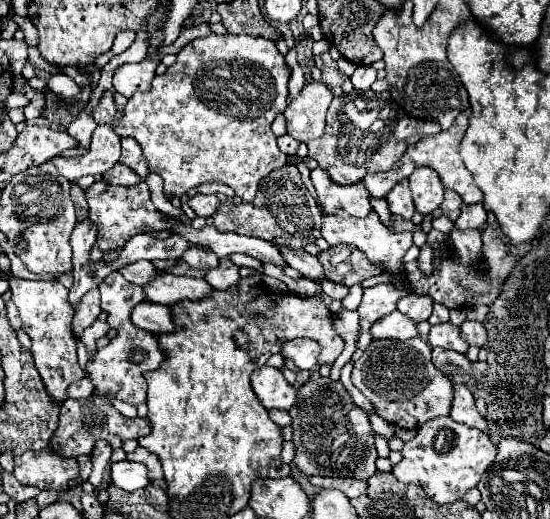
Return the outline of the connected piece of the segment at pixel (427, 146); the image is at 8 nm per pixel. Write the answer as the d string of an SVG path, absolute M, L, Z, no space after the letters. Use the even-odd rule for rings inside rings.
M455 122L449 130L439 132L439 134L435 134L435 136L425 136L421 142L411 144L411 146L407 148L407 154L413 158L415 168L421 168L421 166L433 168L433 170L439 174L443 186L449 188L449 190L455 190L455 192L463 198L465 204L477 204L477 202L483 200L483 194L481 194L481 190L475 186L471 172L463 166L463 160L461 160L461 156L459 156L459 146L461 146L461 140L463 140L465 130L467 130L465 126L461 126L461 124Z

